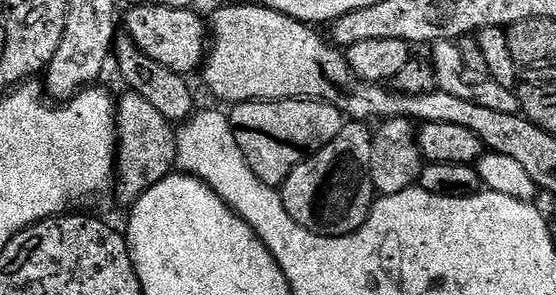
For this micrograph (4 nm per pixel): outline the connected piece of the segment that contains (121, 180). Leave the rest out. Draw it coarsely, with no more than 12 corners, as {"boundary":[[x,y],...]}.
{"boundary":[[141,95],[115,102],[118,189],[134,203],[176,169],[176,129]]}

